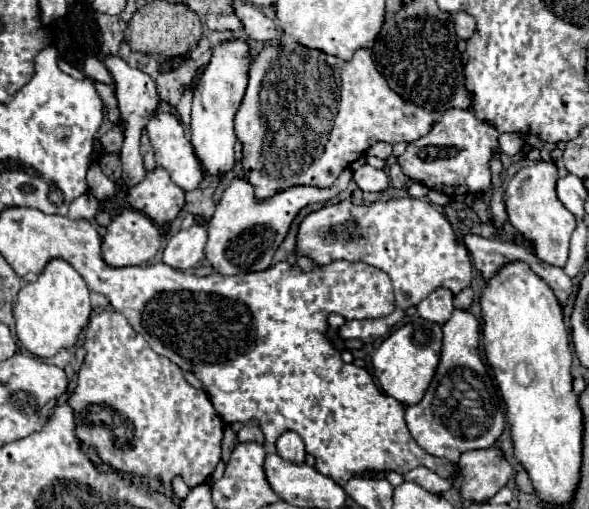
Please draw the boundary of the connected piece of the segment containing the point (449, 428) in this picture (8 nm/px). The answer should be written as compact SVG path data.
M454 308L452 316L442 324L442 332L442 356L430 388L418 404L406 408L404 416L412 438L428 454L440 454L458 464L462 452L490 448L500 438L504 430L504 412L500 398L494 398L496 388L478 352L478 318L470 310Z

